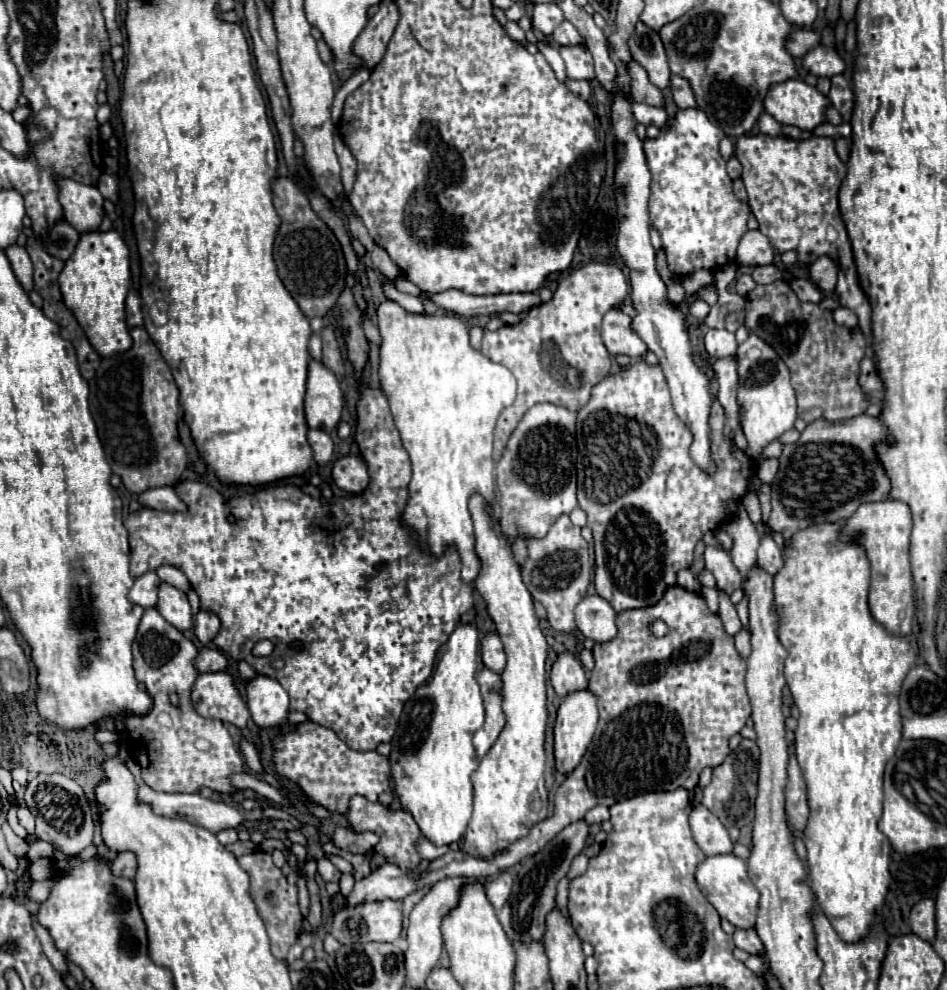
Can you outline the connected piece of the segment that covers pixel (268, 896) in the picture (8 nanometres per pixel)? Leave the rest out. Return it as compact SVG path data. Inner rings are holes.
M253 851L247 855L237 857L237 863L249 873L251 877L251 899L257 907L259 917L263 919L265 927L267 927L267 935L271 939L271 953L285 961L289 947L297 941L299 937L299 929L301 929L301 911L299 911L299 899L297 899L297 885L289 883L287 877L283 875L283 871L273 863L271 855L265 851Z

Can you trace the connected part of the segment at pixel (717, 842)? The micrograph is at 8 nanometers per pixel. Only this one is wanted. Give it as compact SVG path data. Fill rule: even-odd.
M701 803L693 805L693 811L689 815L689 825L691 825L693 839L697 841L699 849L705 855L733 851L733 841L729 839L727 829L705 805L701 805Z

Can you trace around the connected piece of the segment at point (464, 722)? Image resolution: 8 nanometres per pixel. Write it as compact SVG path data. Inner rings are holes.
M457 625L451 633L449 641L439 647L437 665L433 671L433 679L425 681L417 687L417 701L407 701L403 709L403 717L391 739L391 777L395 783L395 793L403 805L403 809L411 811L415 817L421 833L433 845L449 845L459 841L465 835L467 823L473 811L473 785L471 773L479 767L479 757L471 743L471 737L477 729L483 727L485 709L479 693L479 685L475 681L477 673L477 649L479 649L479 635L473 625Z

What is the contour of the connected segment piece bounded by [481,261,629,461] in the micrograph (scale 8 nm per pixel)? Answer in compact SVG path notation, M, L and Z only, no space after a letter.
M587 263L581 269L573 271L571 275L567 275L551 301L537 305L535 309L531 309L517 325L503 325L497 331L489 331L483 329L483 349L481 353L485 357L489 357L495 363L505 365L517 379L517 397L513 401L513 405L505 407L497 419L497 427L495 427L495 449L493 449L493 459L497 461L505 449L505 443L509 439L509 435L513 433L513 429L517 427L519 419L537 403L555 403L561 407L567 407L571 411L579 411L591 397L591 387L597 385L611 369L611 359L609 353L601 341L601 319L603 315L617 307L619 303L625 301L625 297L629 295L629 285L627 279L623 275L623 271L617 265L611 263Z

